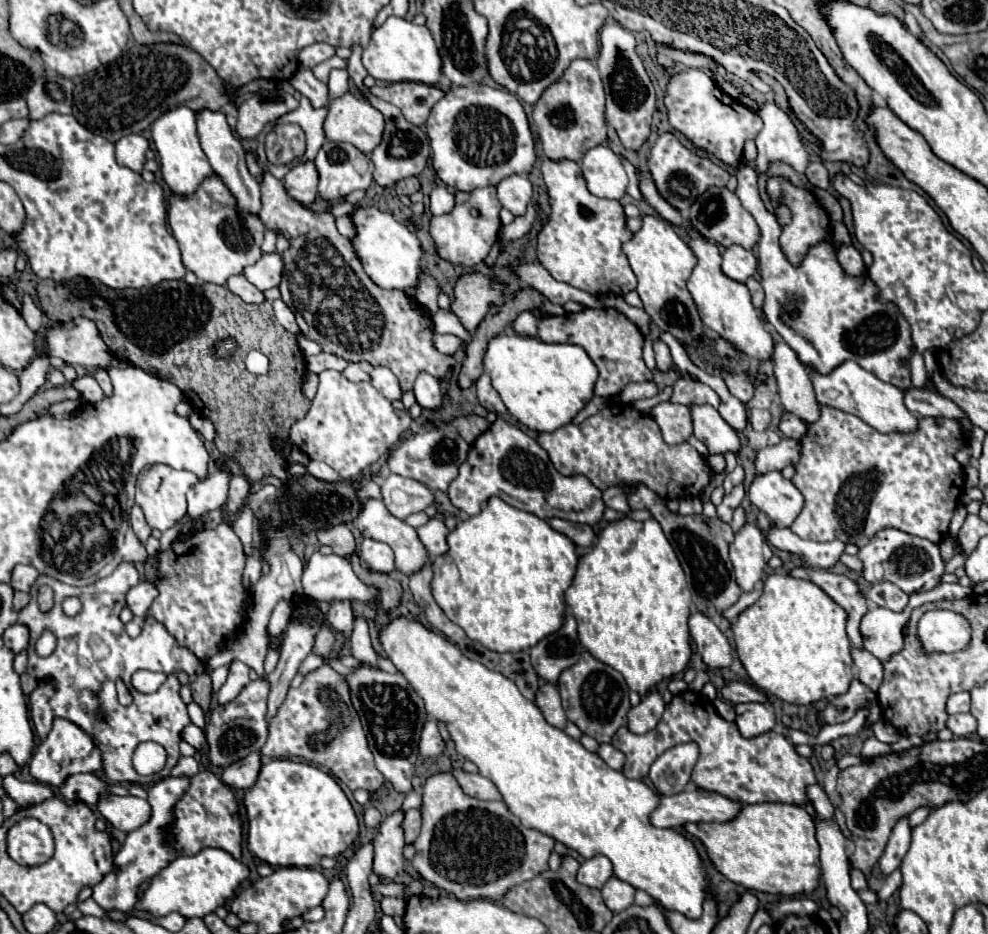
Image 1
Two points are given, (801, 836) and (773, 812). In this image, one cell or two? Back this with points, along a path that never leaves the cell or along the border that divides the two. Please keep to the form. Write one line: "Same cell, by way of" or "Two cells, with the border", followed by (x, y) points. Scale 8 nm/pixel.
Same cell, by way of (793, 835)

